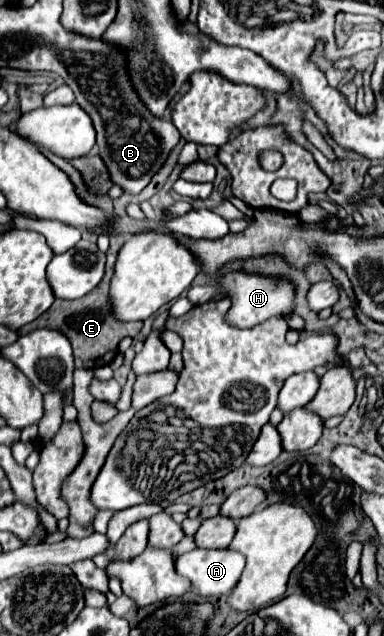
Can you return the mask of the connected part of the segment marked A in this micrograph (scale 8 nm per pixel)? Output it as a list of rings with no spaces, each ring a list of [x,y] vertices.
[[[195,548],[179,556],[175,568],[181,576],[191,580],[201,598],[219,598],[229,594],[239,582],[245,568],[245,556],[231,548]]]

